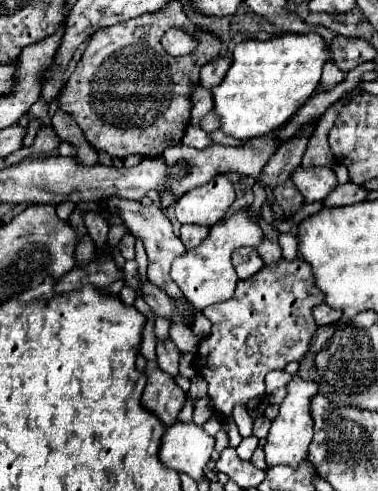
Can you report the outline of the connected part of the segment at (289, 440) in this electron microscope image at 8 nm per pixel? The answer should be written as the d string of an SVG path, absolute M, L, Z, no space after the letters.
M297 375L293 377L293 381L289 381L287 397L279 407L279 415L271 423L267 441L263 445L269 467L287 465L287 467L297 469L303 461L307 461L307 447L309 447L311 437L313 437L313 419L309 413L309 403L311 403L311 397L315 393L317 391L315 391L315 385L311 385L311 381L299 381Z

